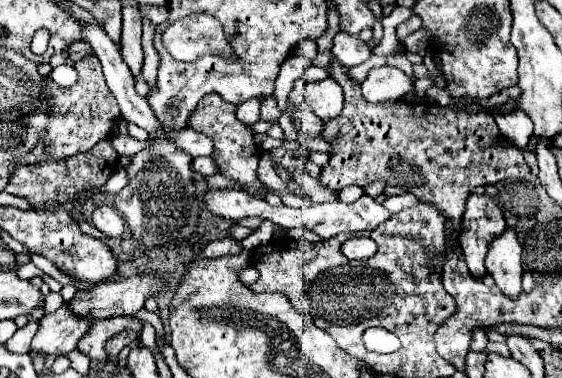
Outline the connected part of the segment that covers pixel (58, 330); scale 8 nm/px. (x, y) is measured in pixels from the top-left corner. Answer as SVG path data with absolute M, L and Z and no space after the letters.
M63 303L63 307L57 313L45 315L41 319L39 331L31 343L31 357L69 355L77 347L79 337L89 329L91 321L75 317L65 305L67 303Z

